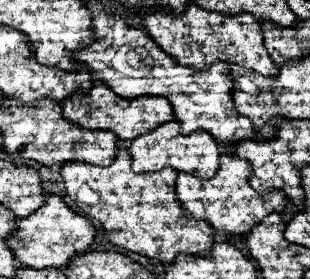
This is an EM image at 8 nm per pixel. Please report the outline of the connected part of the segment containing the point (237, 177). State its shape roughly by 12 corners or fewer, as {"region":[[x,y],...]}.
{"region":[[220,156],[212,180],[178,172],[176,198],[216,230],[244,234],[282,212],[280,190],[256,192],[252,166]]}

